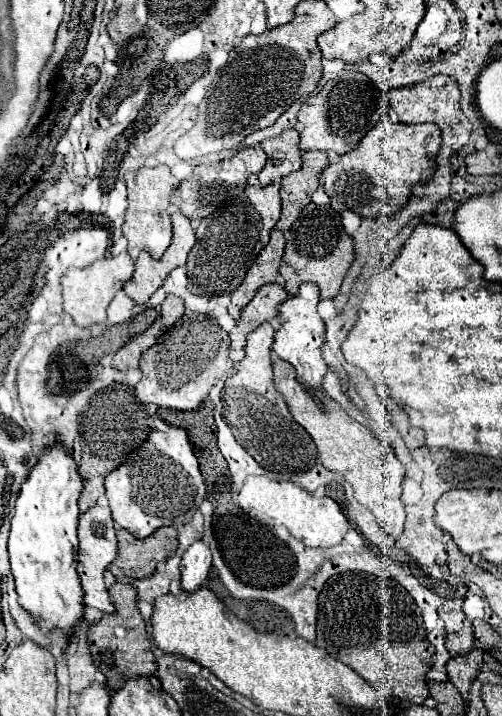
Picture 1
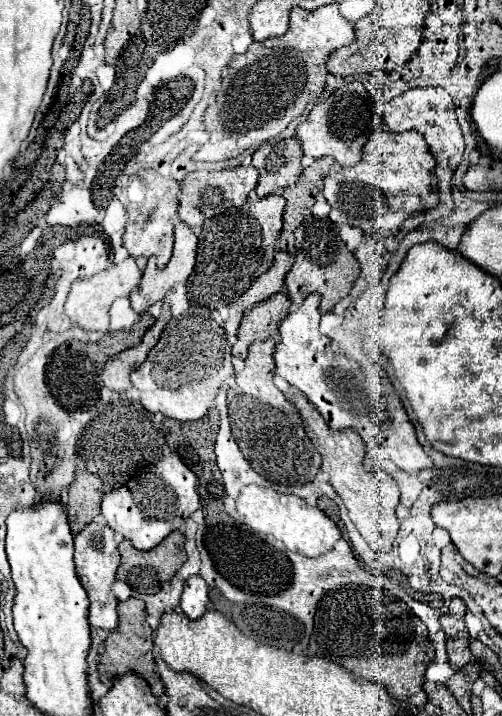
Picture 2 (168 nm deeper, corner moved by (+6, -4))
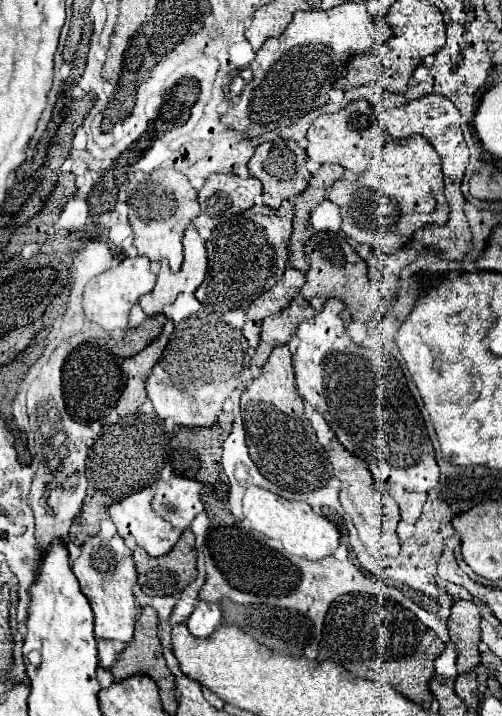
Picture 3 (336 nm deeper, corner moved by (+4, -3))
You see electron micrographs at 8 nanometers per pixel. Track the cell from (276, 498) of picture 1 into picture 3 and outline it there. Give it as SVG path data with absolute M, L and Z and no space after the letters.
M250 487L244 495L244 515L252 523L252 529L258 533L264 533L266 537L280 539L288 553L308 559L308 561L320 561L328 555L332 555L340 545L340 533L338 529L322 515L316 515L312 507L304 501L286 501L278 497L276 493L270 493L260 487Z

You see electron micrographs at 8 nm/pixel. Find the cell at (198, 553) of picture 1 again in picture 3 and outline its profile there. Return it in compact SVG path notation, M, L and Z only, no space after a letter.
M200 601L198 607L194 609L194 613L188 619L188 629L194 637L200 639L208 639L220 625L222 625L222 611L220 605L216 603L206 603Z

